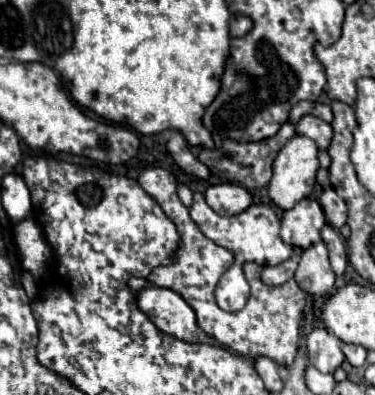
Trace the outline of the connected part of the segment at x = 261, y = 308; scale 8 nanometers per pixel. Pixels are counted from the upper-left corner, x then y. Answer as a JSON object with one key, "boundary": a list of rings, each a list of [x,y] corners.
{"boundary":[[[149,168],[149,170],[143,170],[137,180],[139,180],[141,188],[155,202],[159,202],[163,212],[173,220],[173,224],[179,232],[179,244],[181,244],[173,254],[173,262],[153,268],[151,274],[147,276],[147,280],[153,286],[169,288],[169,290],[175,290],[177,294],[181,294],[185,298],[185,302],[195,310],[197,326],[203,332],[207,332],[209,336],[215,336],[223,346],[231,348],[237,354],[249,356],[249,358],[267,356],[281,366],[289,366],[297,356],[297,346],[299,346],[301,338],[299,322],[301,322],[301,312],[305,306],[305,294],[299,286],[295,288],[295,280],[289,280],[281,286],[265,286],[259,278],[261,266],[255,262],[245,262],[243,270],[245,270],[245,278],[251,286],[249,302],[239,312],[223,312],[213,298],[213,290],[215,290],[221,274],[227,272],[227,268],[233,264],[233,254],[227,248],[217,246],[213,240],[209,240],[199,230],[199,226],[191,220],[189,208],[185,208],[177,196],[177,178],[169,170]]]}

